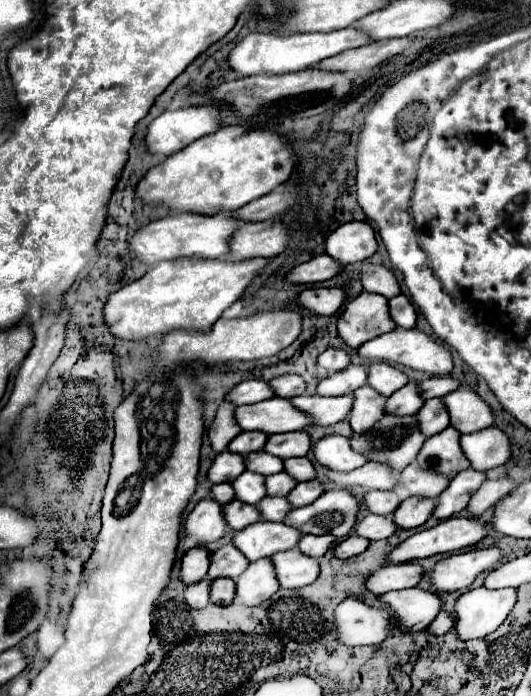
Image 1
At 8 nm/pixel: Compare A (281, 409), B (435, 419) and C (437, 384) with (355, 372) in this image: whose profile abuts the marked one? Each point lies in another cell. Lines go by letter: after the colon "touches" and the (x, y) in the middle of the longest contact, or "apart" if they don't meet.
A: apart
B: apart
C: apart

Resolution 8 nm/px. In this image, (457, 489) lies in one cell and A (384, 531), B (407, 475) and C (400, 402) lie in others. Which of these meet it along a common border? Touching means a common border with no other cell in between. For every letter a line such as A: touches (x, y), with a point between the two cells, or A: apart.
A: apart
B: touches (444, 489)
C: apart

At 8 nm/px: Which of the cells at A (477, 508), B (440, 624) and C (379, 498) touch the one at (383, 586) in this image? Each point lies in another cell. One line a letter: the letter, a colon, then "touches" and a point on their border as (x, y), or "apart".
A: apart
B: apart
C: apart

